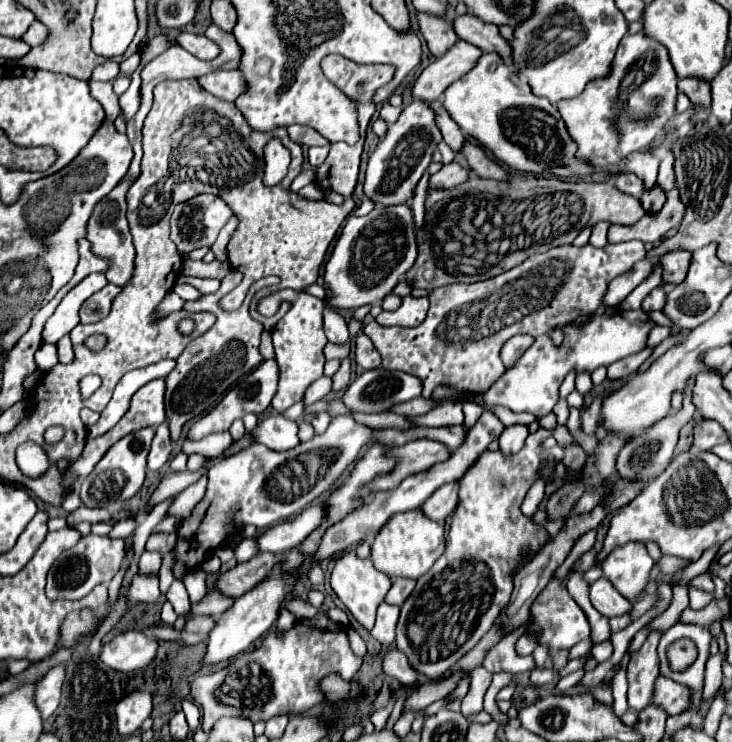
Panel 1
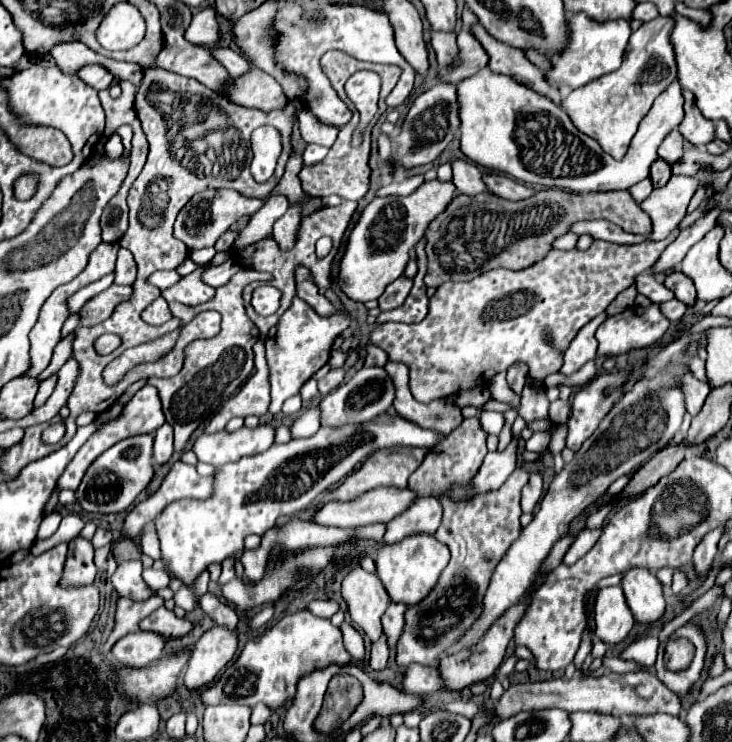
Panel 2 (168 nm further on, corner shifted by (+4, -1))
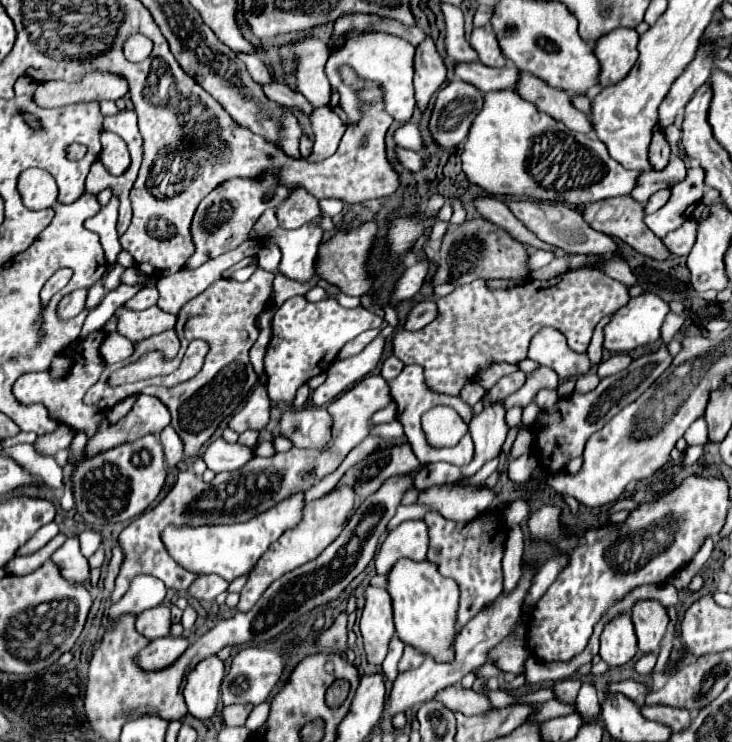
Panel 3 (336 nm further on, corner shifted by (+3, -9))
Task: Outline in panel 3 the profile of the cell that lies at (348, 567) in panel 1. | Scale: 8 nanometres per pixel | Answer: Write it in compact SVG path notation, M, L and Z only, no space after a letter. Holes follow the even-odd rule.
M366 589L366 607L360 617L360 633L368 663L380 665L388 653L388 643L394 637L392 597L386 589Z

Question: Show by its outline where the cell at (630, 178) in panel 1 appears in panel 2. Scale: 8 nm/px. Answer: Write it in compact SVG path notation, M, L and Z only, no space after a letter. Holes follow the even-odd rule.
M643 179L643 181L635 183L633 187L629 187L629 193L633 195L633 199L635 199L637 203L641 203L651 191L653 191L653 187L651 187L651 181L649 181L649 179Z

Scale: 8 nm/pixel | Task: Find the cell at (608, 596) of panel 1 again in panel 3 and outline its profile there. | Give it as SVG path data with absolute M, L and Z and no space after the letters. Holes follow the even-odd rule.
M628 613L610 621L600 637L600 657L610 665L618 667L628 663L636 655L636 633Z

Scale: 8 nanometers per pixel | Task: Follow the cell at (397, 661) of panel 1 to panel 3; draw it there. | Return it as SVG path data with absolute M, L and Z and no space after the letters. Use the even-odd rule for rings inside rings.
M454 685L454 687L448 687L448 689L440 691L436 695L436 699L444 701L444 705L448 705L448 709L460 711L464 715L486 715L486 713L496 709L490 703L486 693L464 689L462 685Z

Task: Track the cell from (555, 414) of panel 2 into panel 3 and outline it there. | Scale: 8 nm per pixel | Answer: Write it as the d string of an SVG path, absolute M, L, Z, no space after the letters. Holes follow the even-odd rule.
M589 371L588 373L578 377L574 391L580 393L586 393L596 388L599 384L600 378L594 372Z

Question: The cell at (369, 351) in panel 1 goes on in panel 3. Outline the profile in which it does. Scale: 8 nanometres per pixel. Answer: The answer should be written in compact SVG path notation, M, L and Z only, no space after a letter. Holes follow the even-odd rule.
M388 357L388 359L384 361L384 365L382 365L380 375L382 375L384 379L388 379L388 381L390 381L390 379L398 377L402 369L404 369L404 363L402 363L398 357Z

